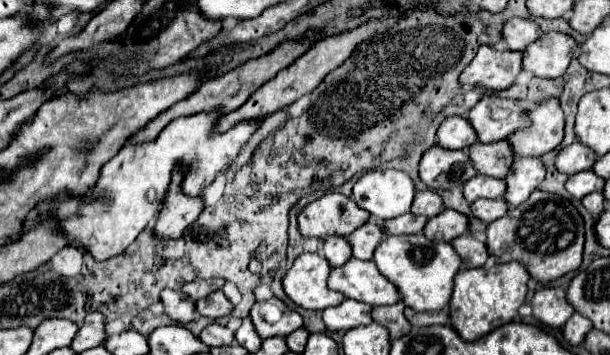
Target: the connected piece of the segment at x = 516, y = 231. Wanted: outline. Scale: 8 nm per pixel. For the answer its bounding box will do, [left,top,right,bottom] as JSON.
[487,191,585,283]

